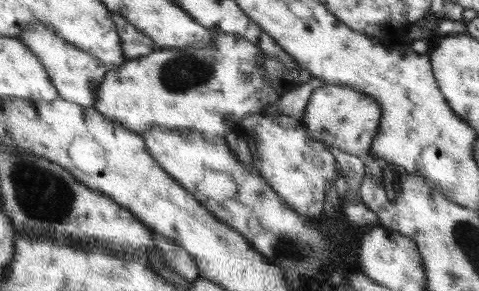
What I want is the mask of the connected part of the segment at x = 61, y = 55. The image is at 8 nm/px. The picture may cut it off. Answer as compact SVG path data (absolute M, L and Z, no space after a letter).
M41 24L32 25L17 39L27 44L27 47L31 48L31 51L39 56L39 60L47 68L55 88L58 89L59 97L72 103L83 105L85 108L93 108L95 106L99 88L106 78L107 71L106 66L98 57L85 52L84 49L77 48L73 44L69 44L67 40L56 36L52 29L46 28Z

